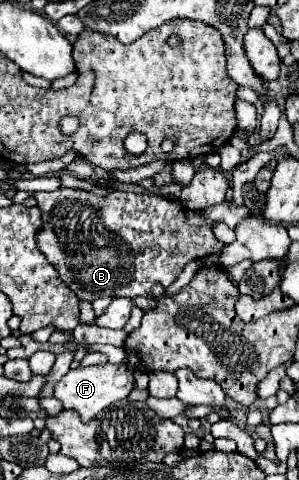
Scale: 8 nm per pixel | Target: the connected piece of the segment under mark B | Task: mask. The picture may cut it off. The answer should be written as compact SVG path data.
M66 187L50 193L38 191L34 199L42 213L36 245L80 301L92 303L100 297L138 295L162 297L190 261L220 255L226 247L214 237L212 227L190 225L186 209L178 199L130 191L98 197Z

